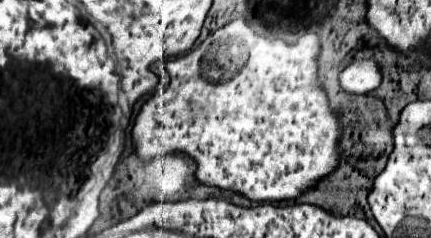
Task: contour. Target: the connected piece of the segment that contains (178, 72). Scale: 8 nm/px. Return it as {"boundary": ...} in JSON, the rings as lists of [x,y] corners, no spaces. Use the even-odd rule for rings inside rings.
{"boundary":[[[236,19],[232,23],[228,23],[226,27],[214,31],[200,47],[196,47],[194,51],[186,53],[180,59],[172,59],[164,65],[170,83],[166,85],[166,89],[162,93],[152,95],[144,103],[144,107],[140,109],[136,121],[134,121],[134,129],[132,129],[132,137],[136,143],[136,151],[142,159],[156,159],[162,157],[166,153],[172,151],[184,151],[190,157],[196,159],[198,163],[198,171],[196,177],[200,179],[200,183],[204,185],[216,185],[222,189],[234,189],[238,193],[244,193],[246,197],[254,199],[254,201],[282,201],[282,199],[296,199],[302,191],[306,191],[308,187],[314,187],[318,183],[320,177],[332,173],[338,165],[338,137],[340,137],[340,125],[338,119],[332,115],[330,107],[328,107],[328,97],[322,91],[322,87],[318,85],[318,75],[316,75],[316,57],[318,57],[320,45],[318,45],[318,37],[314,33],[304,35],[296,45],[288,45],[284,41],[270,41],[264,37],[258,37],[242,19]]]}

